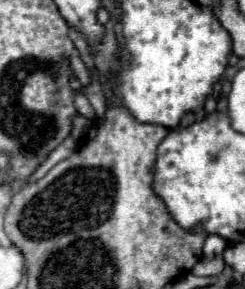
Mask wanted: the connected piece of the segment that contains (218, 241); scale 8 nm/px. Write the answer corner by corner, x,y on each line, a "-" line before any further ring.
212,234
206,238
206,244
204,244
204,256
206,258
214,258
218,254
222,254
226,248
226,240
220,238
218,234

